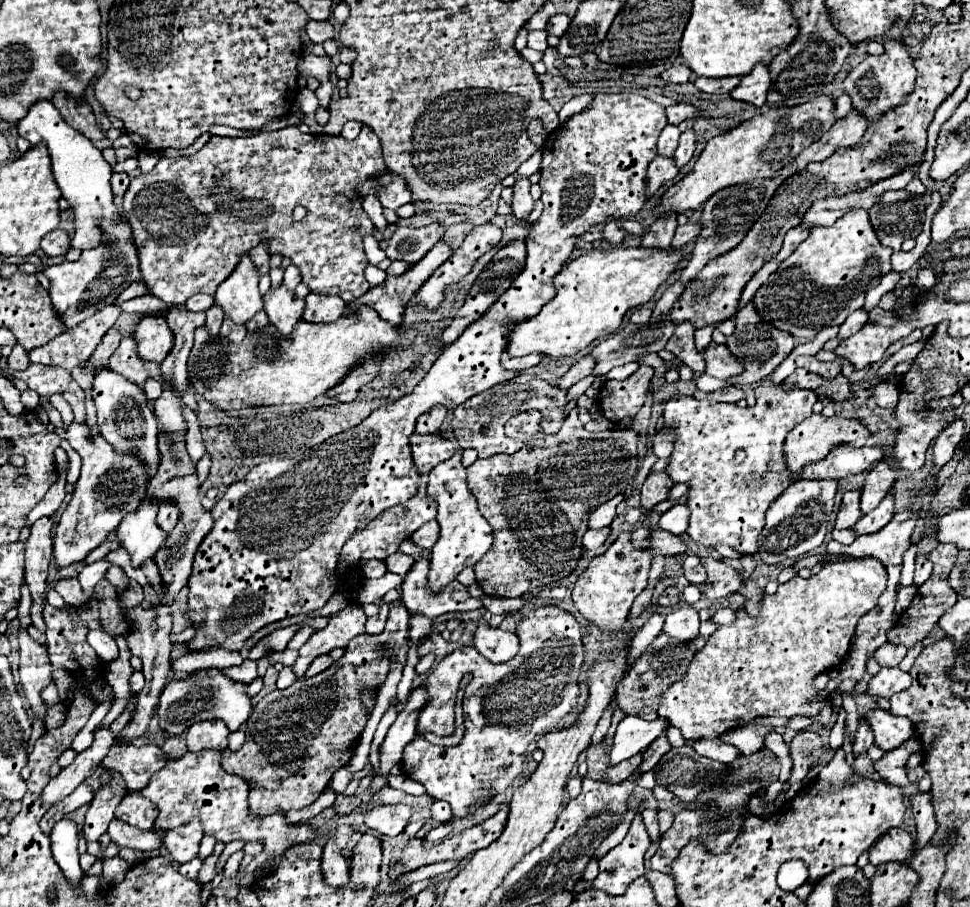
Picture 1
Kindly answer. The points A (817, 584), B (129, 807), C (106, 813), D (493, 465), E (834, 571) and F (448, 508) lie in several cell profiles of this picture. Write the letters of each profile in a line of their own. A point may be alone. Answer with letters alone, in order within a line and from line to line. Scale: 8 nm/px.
A E
B
C
D
F

